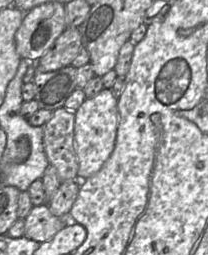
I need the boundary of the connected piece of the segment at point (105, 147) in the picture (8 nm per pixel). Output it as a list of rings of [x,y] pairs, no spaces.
[[[103,88],[96,96],[86,98],[74,114],[74,139],[78,159],[77,179],[82,181],[97,173],[114,150],[119,121],[118,98],[110,89]]]

